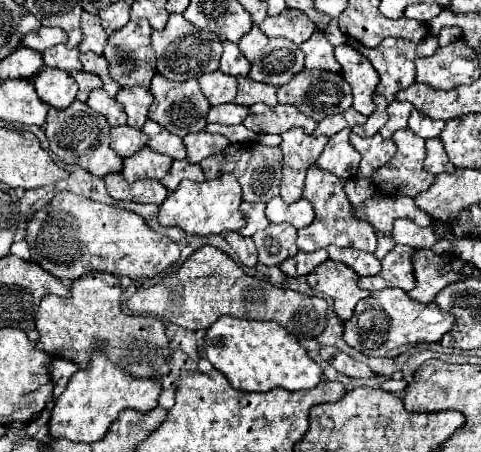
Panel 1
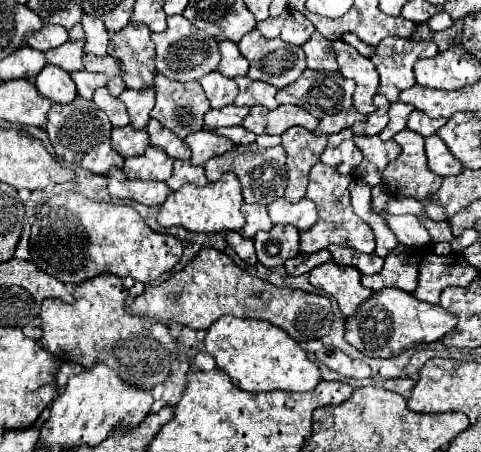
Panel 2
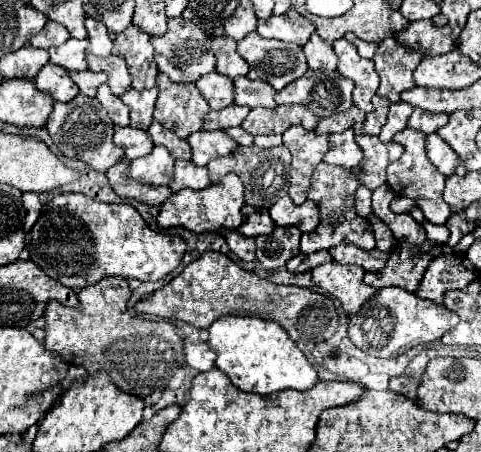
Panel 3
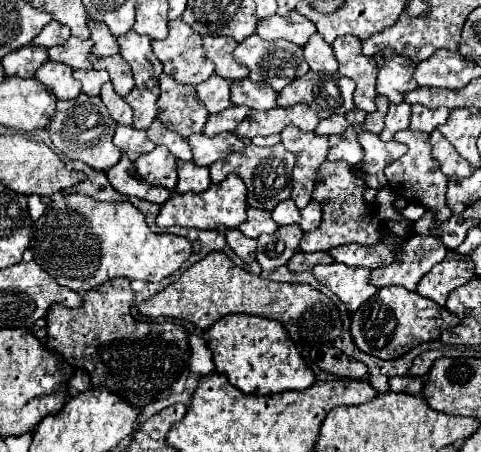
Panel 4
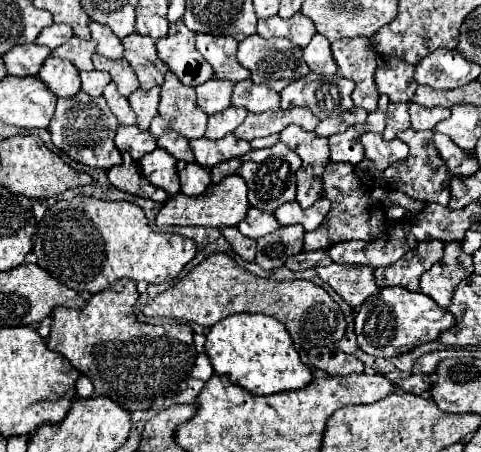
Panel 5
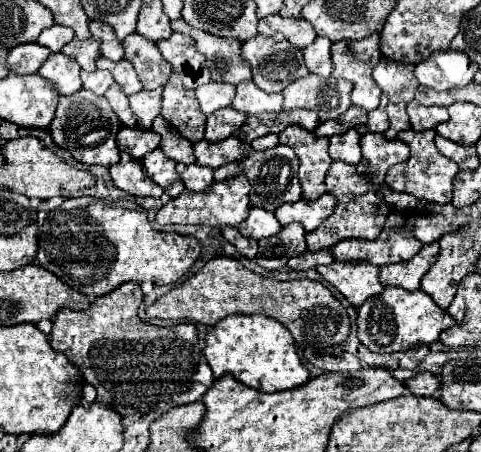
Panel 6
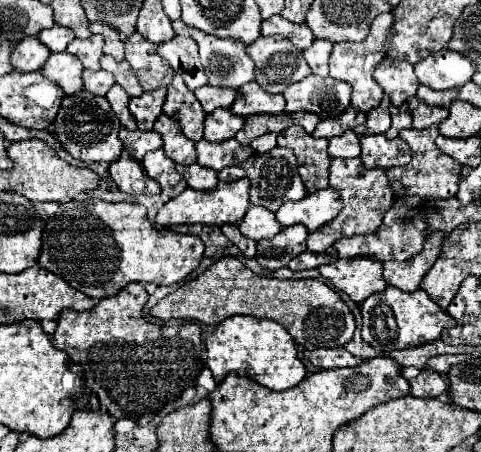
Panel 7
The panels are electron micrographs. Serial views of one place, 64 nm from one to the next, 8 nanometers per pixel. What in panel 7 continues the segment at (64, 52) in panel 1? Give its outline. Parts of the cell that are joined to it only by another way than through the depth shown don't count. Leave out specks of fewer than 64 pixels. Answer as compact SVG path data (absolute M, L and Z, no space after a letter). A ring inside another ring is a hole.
M90 36L88 40L78 40L78 38L74 38L74 40L68 44L66 52L74 54L74 56L84 64L84 68L88 68L88 70L98 70L98 68L100 68L98 60L100 60L100 56L102 56L102 48L104 48L104 38L102 38L102 36Z

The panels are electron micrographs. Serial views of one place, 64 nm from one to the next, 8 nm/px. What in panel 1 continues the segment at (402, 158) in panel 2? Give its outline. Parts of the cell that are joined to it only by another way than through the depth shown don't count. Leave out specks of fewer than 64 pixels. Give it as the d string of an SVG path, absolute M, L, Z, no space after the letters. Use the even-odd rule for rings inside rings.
M404 128L394 132L394 142L398 146L396 154L388 164L378 168L372 176L376 190L384 196L418 196L428 186L432 186L434 174L426 172L422 162L426 156L424 138L412 134Z

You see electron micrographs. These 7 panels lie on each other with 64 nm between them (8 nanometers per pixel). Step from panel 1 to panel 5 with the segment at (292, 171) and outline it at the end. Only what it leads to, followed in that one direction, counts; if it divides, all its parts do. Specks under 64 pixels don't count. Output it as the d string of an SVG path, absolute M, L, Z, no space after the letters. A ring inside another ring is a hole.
M288 126L280 132L280 142L302 158L302 166L296 172L296 202L302 208L308 208L320 198L320 174L324 172L324 164L330 160L328 138L304 132L300 126Z

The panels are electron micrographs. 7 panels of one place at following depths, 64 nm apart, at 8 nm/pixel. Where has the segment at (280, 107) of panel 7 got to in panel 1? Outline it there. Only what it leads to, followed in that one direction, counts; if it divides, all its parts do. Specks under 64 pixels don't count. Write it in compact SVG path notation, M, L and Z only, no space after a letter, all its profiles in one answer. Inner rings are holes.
M238 76L238 94L236 94L234 102L240 106L252 106L256 102L278 104L276 86L254 82L248 76Z

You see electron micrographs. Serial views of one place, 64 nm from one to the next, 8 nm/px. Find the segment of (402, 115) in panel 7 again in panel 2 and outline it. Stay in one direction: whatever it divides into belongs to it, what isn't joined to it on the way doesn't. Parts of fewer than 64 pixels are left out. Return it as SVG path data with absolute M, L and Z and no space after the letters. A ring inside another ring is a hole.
M394 102L388 110L388 116L390 116L390 122L388 126L380 132L380 138L382 140L390 140L396 132L404 130L406 128L406 122L408 122L408 116L412 112L412 104L404 104L404 102Z

